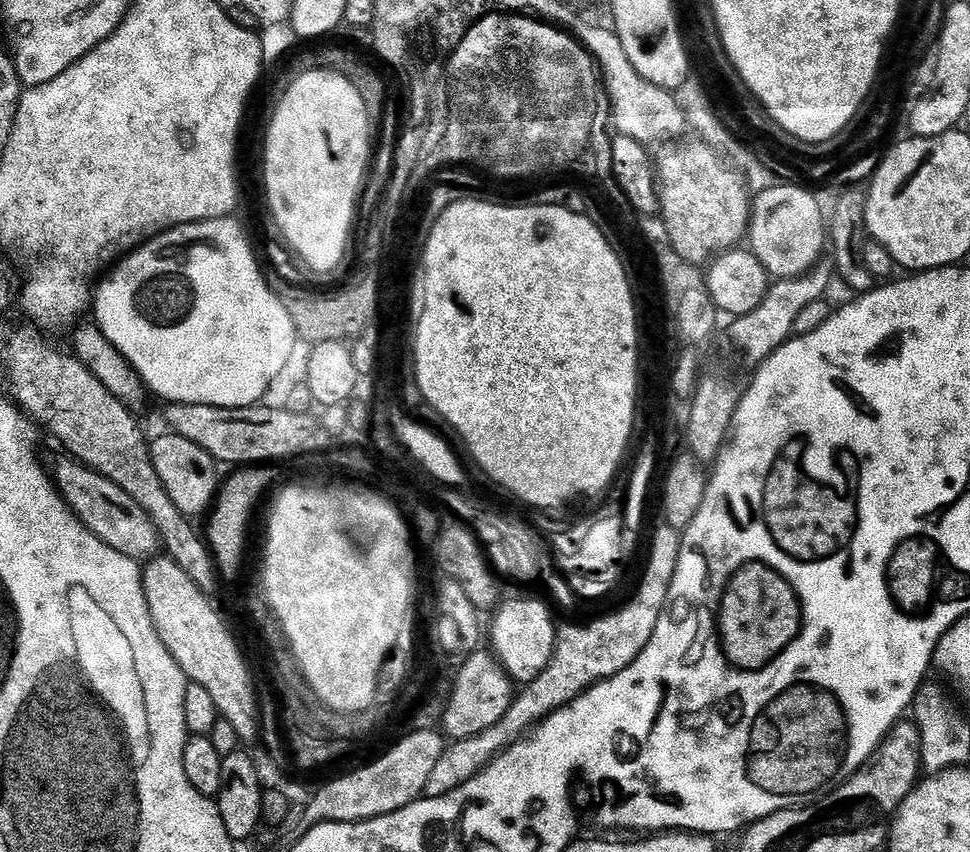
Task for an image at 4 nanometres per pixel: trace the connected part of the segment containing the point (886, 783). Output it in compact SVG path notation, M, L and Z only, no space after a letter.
M899 721L883 744L880 745L878 753L873 762L858 773L853 773L844 784L840 785L832 794L828 796L829 803L837 805L842 800L856 798L856 796L872 796L884 804L886 810L894 813L900 809L896 802L905 800L913 791L921 779L920 772L923 771L923 752L921 750L920 728L915 721Z

